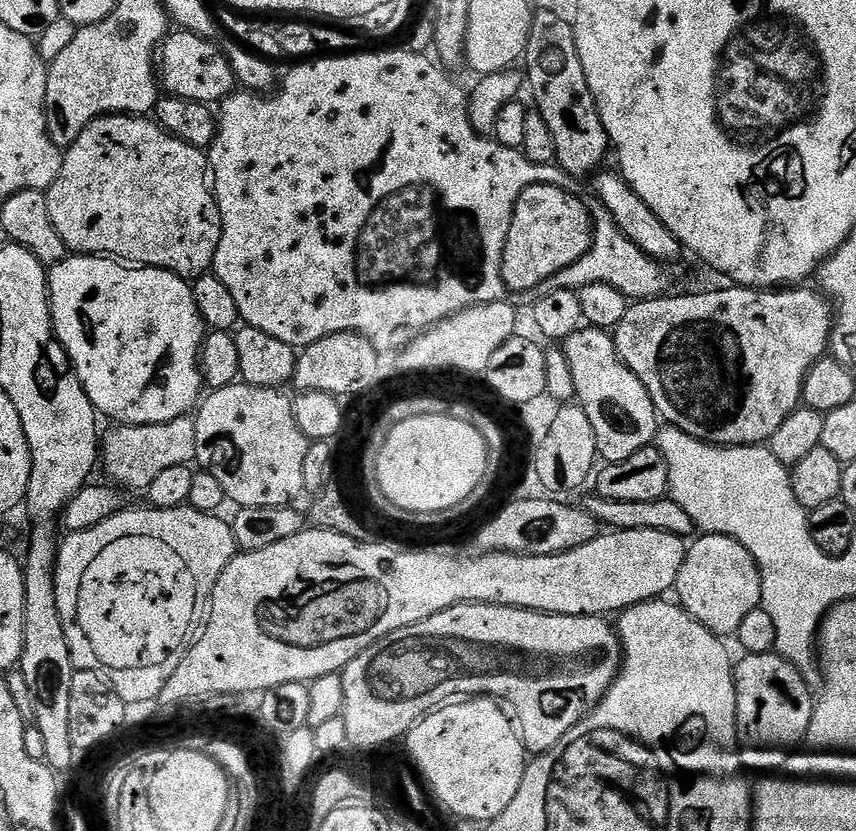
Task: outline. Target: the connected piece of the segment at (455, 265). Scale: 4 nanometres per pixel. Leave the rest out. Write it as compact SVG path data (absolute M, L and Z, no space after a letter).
M364 50L359 54L332 56L331 58L316 58L311 62L297 63L300 65L298 65L285 80L283 77L278 90L273 91L271 94L257 94L247 90L233 91L232 95L227 96L219 105L216 137L212 143L212 147L207 149L206 152L208 167L210 169L210 187L215 195L216 205L222 218L222 238L218 242L218 250L214 254L211 271L230 289L230 295L234 297L234 302L238 302L240 319L247 327L262 330L265 334L270 334L270 338L279 338L281 342L286 342L289 346L297 350L308 348L314 342L318 342L330 334L357 332L368 339L369 342L376 347L377 352L387 354L387 352L394 351L393 353L395 353L397 350L407 348L413 340L417 340L419 336L427 332L429 328L435 328L440 320L450 318L462 310L473 308L479 304L489 304L495 300L505 299L506 289L502 278L503 250L506 247L506 238L510 232L511 219L514 218L515 203L518 202L519 195L522 194L527 187L534 186L535 184L549 184L550 186L564 188L566 191L575 194L580 192L581 181L575 176L566 174L555 163L535 164L534 162L530 162L530 158L524 156L521 149L507 148L499 144L494 138L482 136L476 132L470 122L470 114L468 113L468 92L465 91L465 89L460 89L459 86L444 73L447 71L445 71L435 59L432 59L433 61L427 60L429 58L427 55L411 50L405 50L405 52L368 51L369 50Z

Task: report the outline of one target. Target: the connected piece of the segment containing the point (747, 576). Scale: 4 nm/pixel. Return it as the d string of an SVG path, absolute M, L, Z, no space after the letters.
M704 534L699 538L701 540L693 539L688 544L688 553L682 562L682 570L678 570L678 582L674 589L675 599L680 607L686 609L698 622L702 622L706 630L710 630L721 638L735 637L738 626L742 626L742 621L750 614L750 610L761 607L762 578L760 571L750 550L746 550L742 542L734 542L734 538L711 534Z

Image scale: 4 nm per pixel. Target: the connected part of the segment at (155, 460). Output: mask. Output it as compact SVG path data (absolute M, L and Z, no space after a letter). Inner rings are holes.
M191 415L174 418L174 422L162 422L150 426L125 424L113 427L113 432L102 440L102 468L108 471L107 479L117 485L128 488L147 490L150 482L167 470L169 466L191 465L196 458L198 430ZM112 479L112 480L111 480ZM120 483L120 484L119 484ZM128 487L128 488L127 488Z

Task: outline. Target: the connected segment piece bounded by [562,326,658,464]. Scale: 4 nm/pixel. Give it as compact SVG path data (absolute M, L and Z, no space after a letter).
M584 326L570 334L562 347L570 362L570 374L574 374L576 400L594 426L599 459L604 464L626 462L638 450L649 447L658 431L658 413L646 386L620 359L615 339L603 328Z

